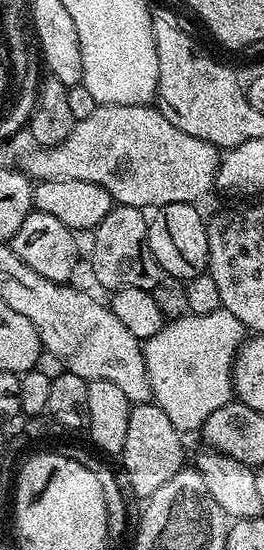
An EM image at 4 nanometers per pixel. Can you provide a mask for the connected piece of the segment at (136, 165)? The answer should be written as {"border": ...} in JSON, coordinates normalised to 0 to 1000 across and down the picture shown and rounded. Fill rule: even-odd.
{"border":[[[564,189],[375,191],[330,216],[284,222],[273,238],[231,260],[133,269],[125,278],[220,285],[227,324],[364,333],[409,347],[436,371],[508,375],[542,384],[633,375],[636,369],[754,367],[795,344],[814,342],[811,320],[826,313],[833,291],[830,269],[674,235],[598,196]]]}

